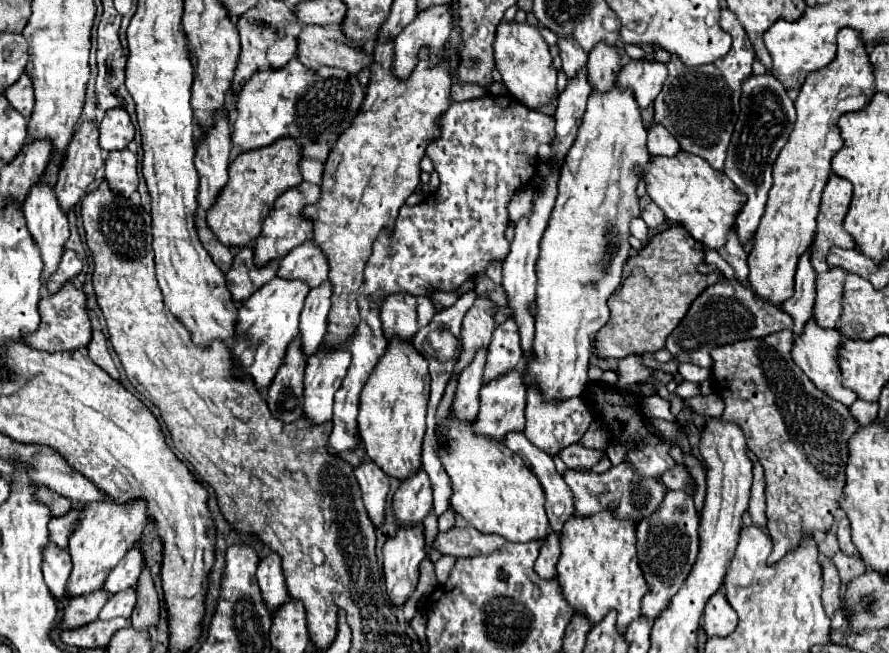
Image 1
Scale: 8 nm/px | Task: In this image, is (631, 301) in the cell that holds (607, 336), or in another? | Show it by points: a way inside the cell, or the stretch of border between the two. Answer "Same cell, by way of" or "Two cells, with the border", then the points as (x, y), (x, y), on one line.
Same cell, by way of (639, 322)

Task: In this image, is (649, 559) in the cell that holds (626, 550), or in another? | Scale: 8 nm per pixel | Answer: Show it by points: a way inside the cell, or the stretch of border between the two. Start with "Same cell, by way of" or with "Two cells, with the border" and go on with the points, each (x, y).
Two cells, with the border (637, 524), (637, 554), (640, 569), (642, 569), (649, 587), (648, 592), (641, 600), (641, 614)

